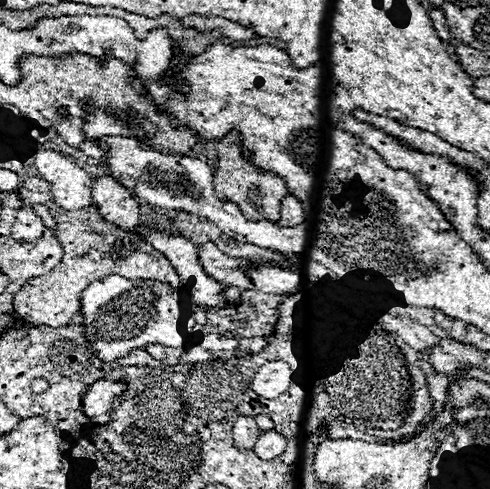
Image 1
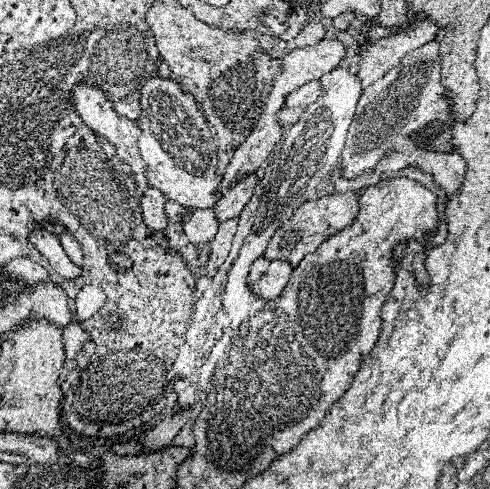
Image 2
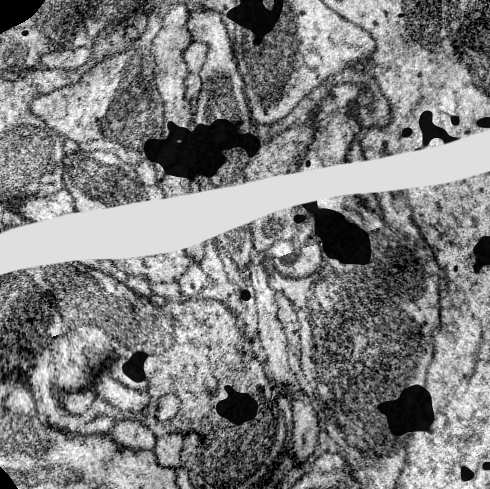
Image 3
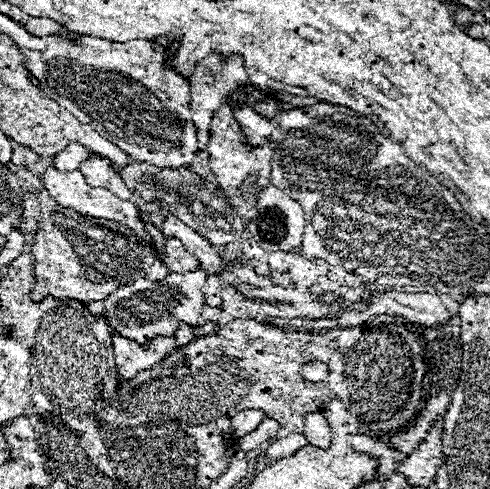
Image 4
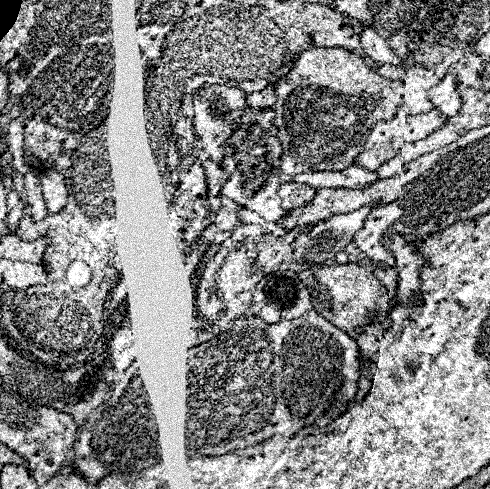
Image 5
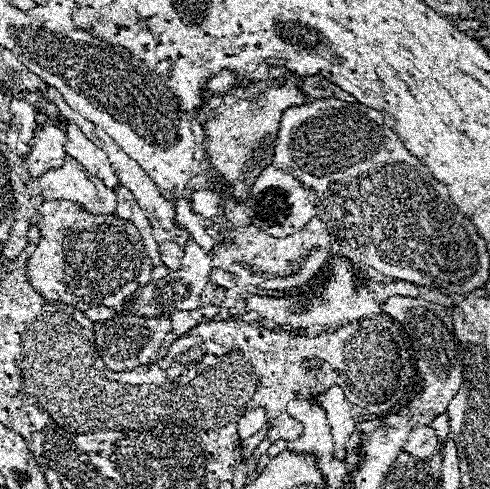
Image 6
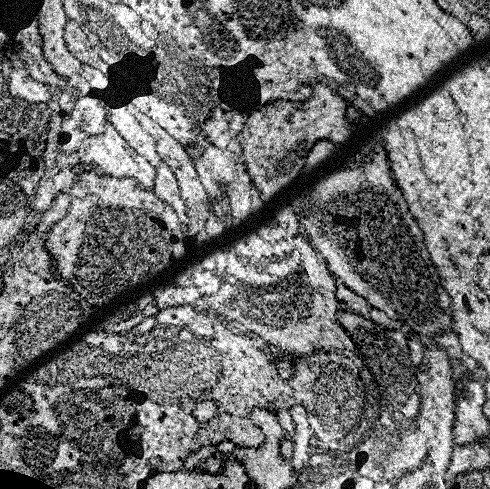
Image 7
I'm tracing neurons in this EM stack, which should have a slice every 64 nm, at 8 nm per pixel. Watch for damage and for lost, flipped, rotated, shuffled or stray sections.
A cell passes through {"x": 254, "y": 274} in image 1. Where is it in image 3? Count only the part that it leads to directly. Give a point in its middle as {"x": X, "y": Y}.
{"x": 211, "y": 264}

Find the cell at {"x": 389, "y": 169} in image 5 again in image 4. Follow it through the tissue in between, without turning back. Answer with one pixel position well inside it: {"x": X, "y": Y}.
{"x": 99, "y": 170}

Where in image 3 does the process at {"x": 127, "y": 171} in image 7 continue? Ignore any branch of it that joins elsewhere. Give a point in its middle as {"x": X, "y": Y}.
{"x": 172, "y": 41}

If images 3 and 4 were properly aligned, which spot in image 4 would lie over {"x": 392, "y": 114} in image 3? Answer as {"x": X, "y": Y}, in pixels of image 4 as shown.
{"x": 253, "y": 50}

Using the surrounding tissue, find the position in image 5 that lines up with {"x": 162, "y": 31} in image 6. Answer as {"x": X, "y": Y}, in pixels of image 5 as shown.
{"x": 474, "y": 249}

